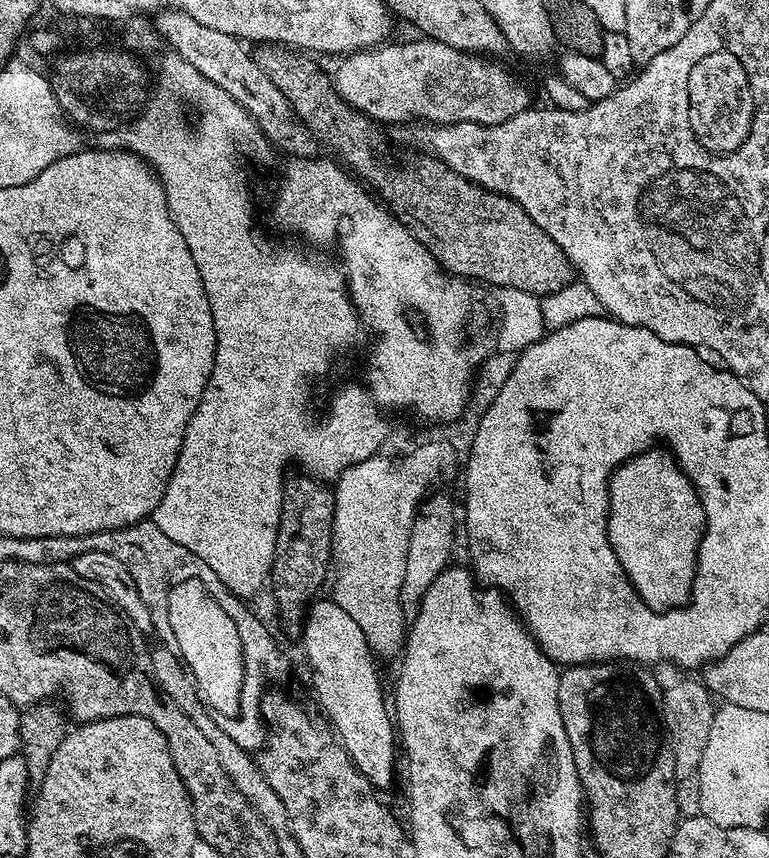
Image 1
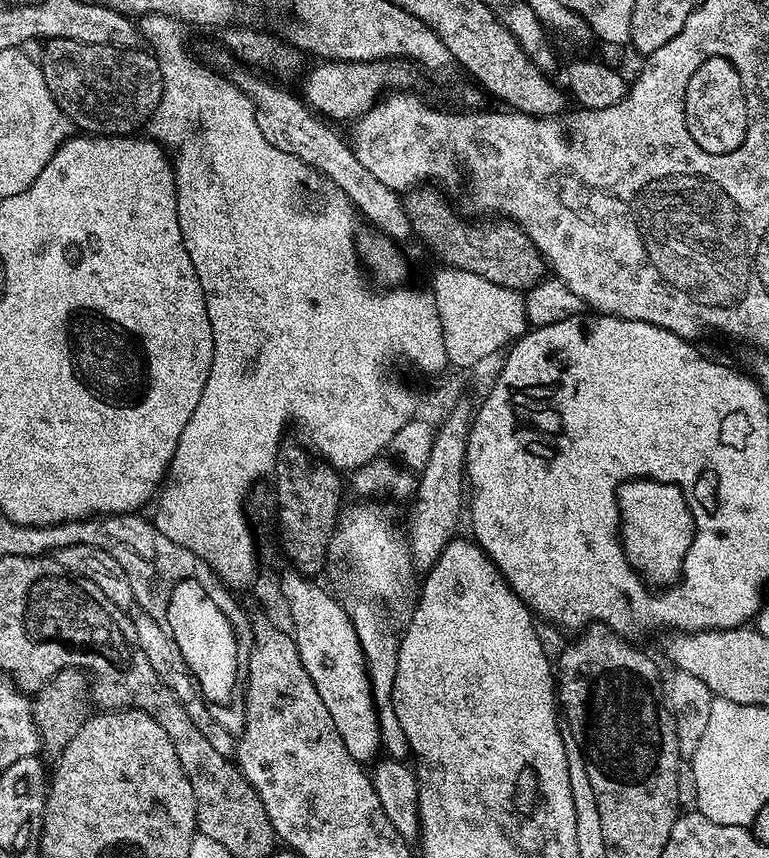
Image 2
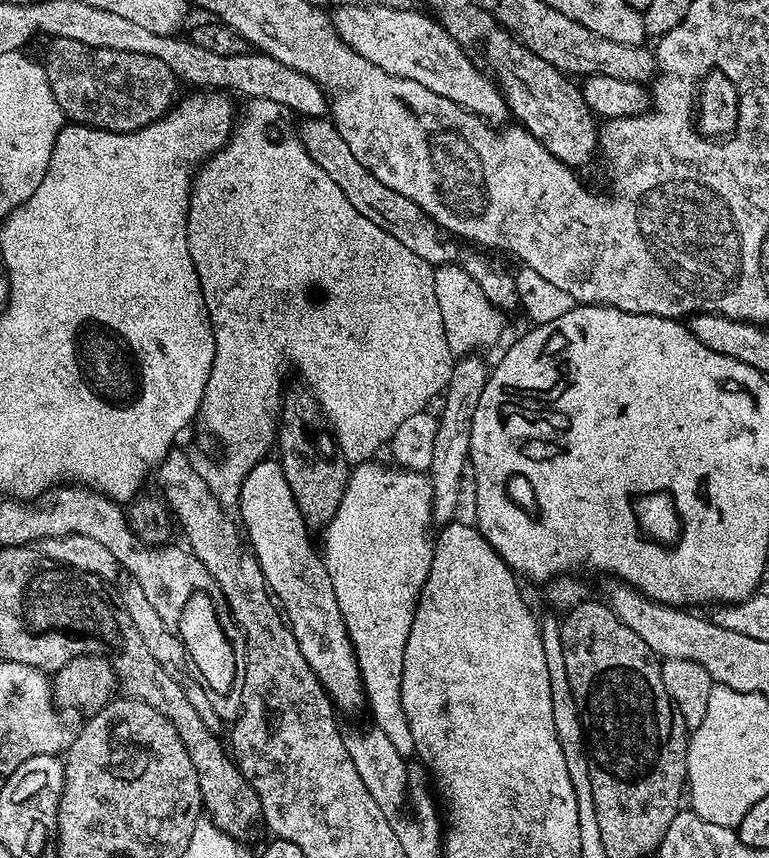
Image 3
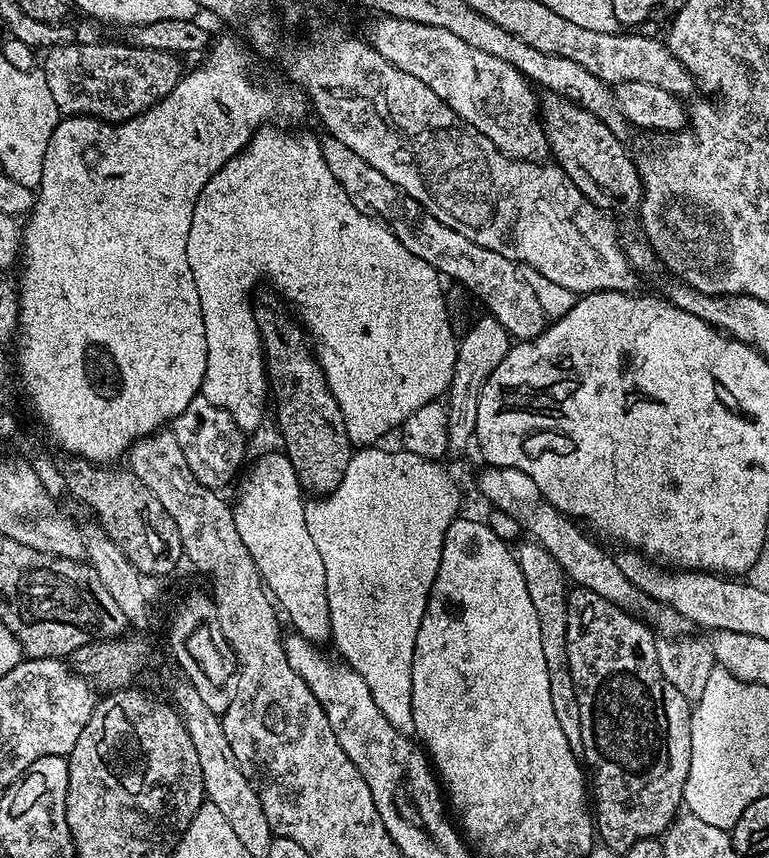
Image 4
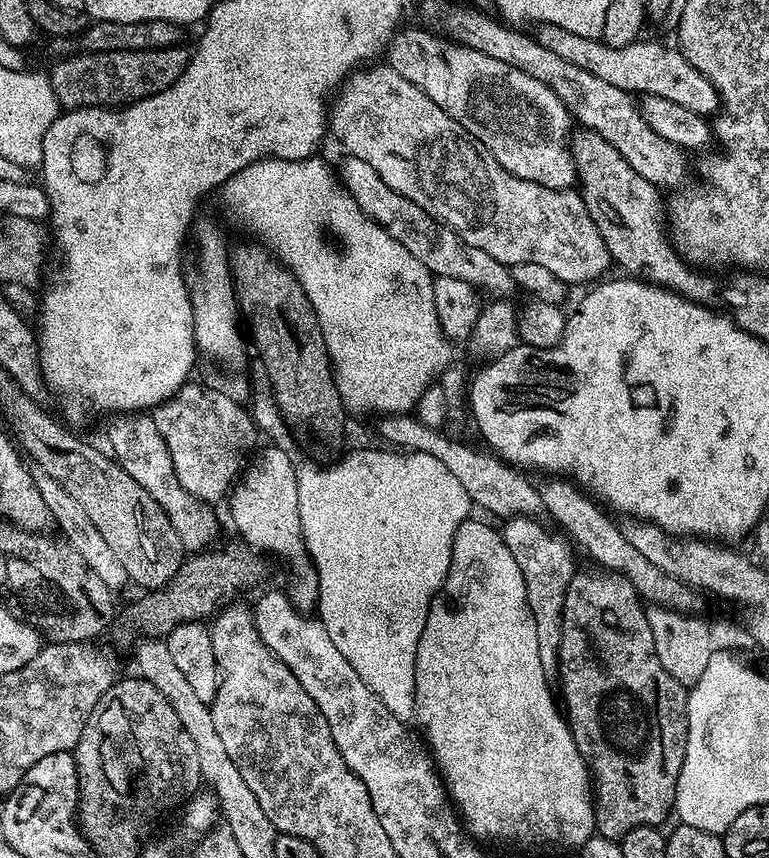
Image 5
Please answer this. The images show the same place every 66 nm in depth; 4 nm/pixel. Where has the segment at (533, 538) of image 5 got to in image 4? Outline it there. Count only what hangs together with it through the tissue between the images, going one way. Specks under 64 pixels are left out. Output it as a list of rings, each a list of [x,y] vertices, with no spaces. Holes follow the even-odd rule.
[[[527,542],[515,549],[516,561],[522,570],[522,578],[526,578],[526,591],[530,594],[530,602],[534,602],[534,611],[538,614],[538,630],[542,634],[542,655],[546,657],[546,675],[550,678],[550,699],[554,706],[554,715],[558,717],[558,726],[562,726],[562,734],[566,734],[566,742],[570,742],[570,750],[583,753],[582,718],[578,715],[578,696],[574,690],[574,678],[570,678],[570,662],[566,654],[566,622],[568,621],[569,585],[558,562],[537,542]]]

